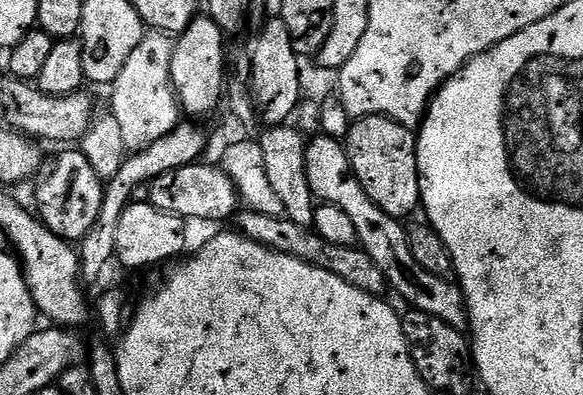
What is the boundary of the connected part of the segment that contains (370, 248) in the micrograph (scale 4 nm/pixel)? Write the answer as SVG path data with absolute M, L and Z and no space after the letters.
M325 135L311 136L306 146L306 170L315 198L319 202L340 207L352 218L358 245L369 255L372 263L384 271L387 286L391 290L395 289L407 301L410 309L436 315L436 319L444 319L448 327L460 330L467 328L466 297L461 288L450 281L428 275L428 271L424 271L424 267L412 259L406 238L406 225L397 217L384 215L384 211L380 211L380 207L368 199L364 187L360 187L356 175L350 169L346 147L341 140Z

